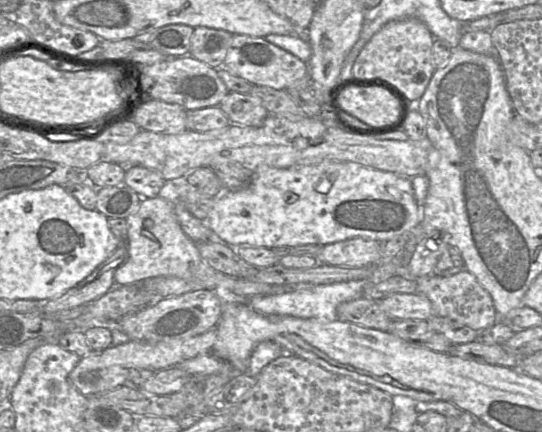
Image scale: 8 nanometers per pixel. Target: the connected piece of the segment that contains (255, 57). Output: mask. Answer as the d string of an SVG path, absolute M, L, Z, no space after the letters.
M249 35L233 36L232 44L222 67L245 79L251 85L266 86L276 90L286 90L288 87L309 78L308 63L273 45L264 37Z

